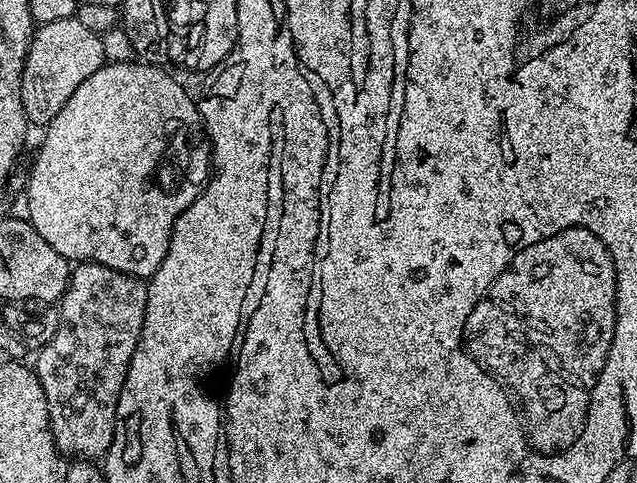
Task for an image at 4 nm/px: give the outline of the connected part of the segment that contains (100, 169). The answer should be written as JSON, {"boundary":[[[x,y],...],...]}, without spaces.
{"boundary":[[[138,60],[112,61],[104,63],[77,91],[73,91],[69,103],[57,111],[57,115],[45,126],[47,133],[43,137],[43,142],[39,145],[39,154],[35,157],[35,162],[31,165],[31,174],[27,177],[27,213],[26,220],[31,226],[53,247],[53,251],[60,253],[71,263],[82,263],[92,261],[105,267],[113,267],[113,271],[128,273],[130,277],[140,279],[150,279],[161,267],[165,259],[165,251],[169,251],[169,239],[173,231],[173,223],[197,199],[206,185],[211,167],[211,147],[209,138],[203,127],[203,119],[199,115],[199,106],[189,94],[183,90],[183,85],[175,77],[170,77],[166,68],[150,63],[140,63]]]}

